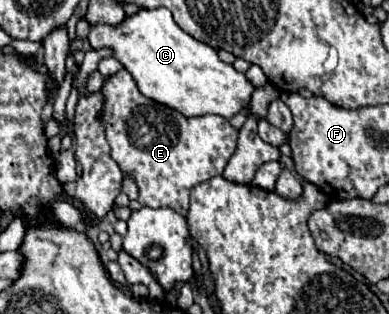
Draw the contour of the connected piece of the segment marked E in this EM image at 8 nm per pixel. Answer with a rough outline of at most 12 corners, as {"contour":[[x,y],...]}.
{"contour":[[103,83],[111,157],[145,207],[187,215],[237,145],[225,117],[185,117]]}

